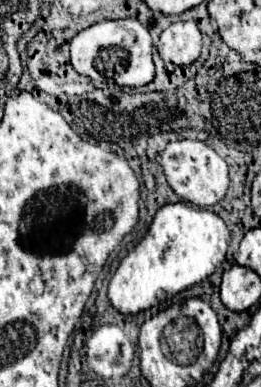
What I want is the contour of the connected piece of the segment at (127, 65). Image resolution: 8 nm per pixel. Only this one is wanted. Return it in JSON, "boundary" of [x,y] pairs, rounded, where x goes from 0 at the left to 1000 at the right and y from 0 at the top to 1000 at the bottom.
{"boundary":[[[395,52],[310,78],[272,103],[272,165],[303,191],[341,196],[372,222],[410,212],[410,202],[425,202],[448,222],[556,222],[594,196],[579,129],[579,93],[525,52]]]}

